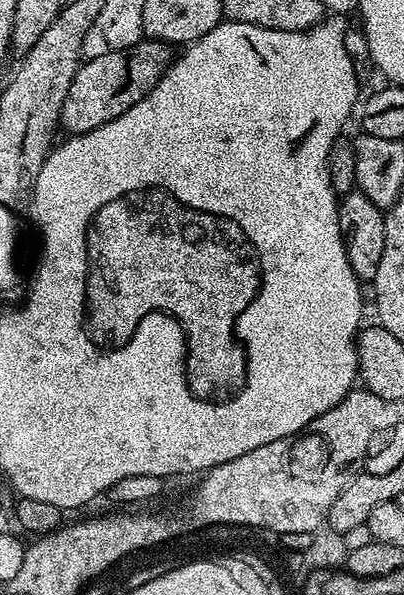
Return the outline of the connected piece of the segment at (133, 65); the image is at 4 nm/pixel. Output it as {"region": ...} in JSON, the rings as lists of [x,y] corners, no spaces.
{"region":[[[143,40],[137,42],[135,46],[126,47],[125,50],[113,50],[104,56],[96,56],[83,61],[72,80],[72,88],[68,88],[68,96],[64,96],[61,129],[63,131],[66,129],[65,133],[70,136],[83,134],[92,132],[97,126],[103,126],[116,120],[116,116],[124,116],[124,112],[128,112],[128,108],[132,108],[132,104],[144,100],[144,96],[148,96],[148,92],[152,92],[158,81],[165,76],[172,61],[170,50],[171,47],[165,42]]]}

